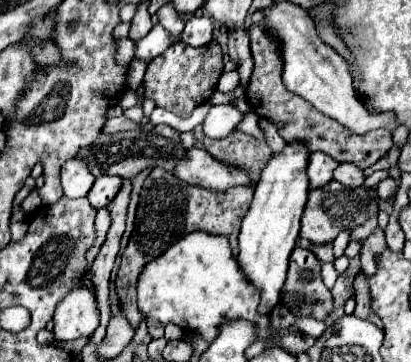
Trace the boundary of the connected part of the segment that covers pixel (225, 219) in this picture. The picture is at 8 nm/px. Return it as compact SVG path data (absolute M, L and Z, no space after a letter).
M153 168L151 170L151 174L145 178L143 188L139 192L135 228L133 228L129 244L127 244L123 256L121 256L117 282L115 282L117 290L119 288L127 288L129 290L127 294L119 296L119 302L123 304L123 312L125 312L127 320L131 322L133 328L143 318L139 308L137 308L137 302L135 302L135 284L137 284L137 276L139 276L141 268L147 262L151 262L153 258L157 258L159 254L163 254L169 248L169 244L175 244L175 240L179 240L185 234L195 232L195 230L203 230L203 232L209 232L209 234L225 236L229 240L233 256L235 256L239 226L241 226L243 216L249 210L251 198L253 198L253 190L251 188L233 188L233 190L223 192L223 194L221 192L209 192L205 188L185 184L175 174L165 172L163 168Z

